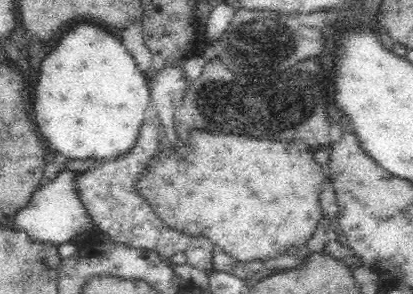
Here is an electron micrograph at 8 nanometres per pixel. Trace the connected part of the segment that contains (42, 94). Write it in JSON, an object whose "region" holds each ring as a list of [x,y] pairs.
{"region":[[[80,22],[62,34],[56,48],[42,62],[34,92],[36,124],[50,146],[66,159],[119,159],[136,144],[150,100],[145,73],[136,66],[122,42],[96,24]]]}

